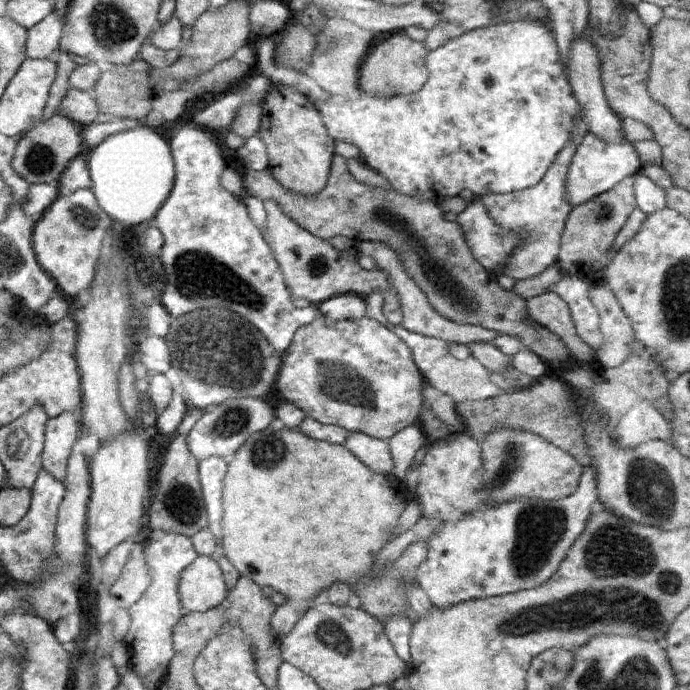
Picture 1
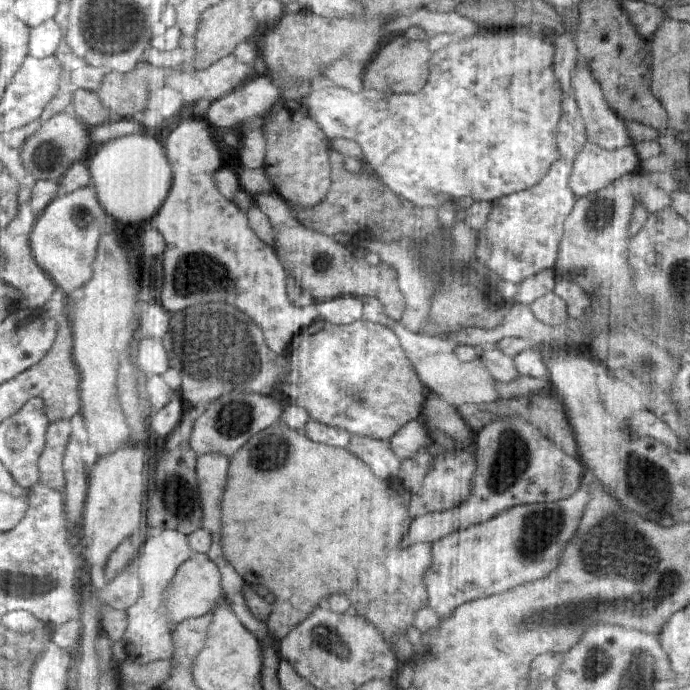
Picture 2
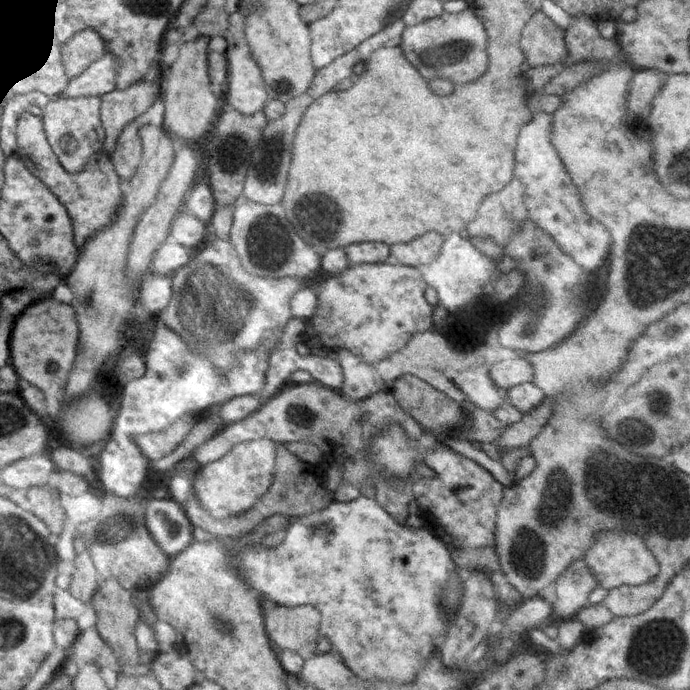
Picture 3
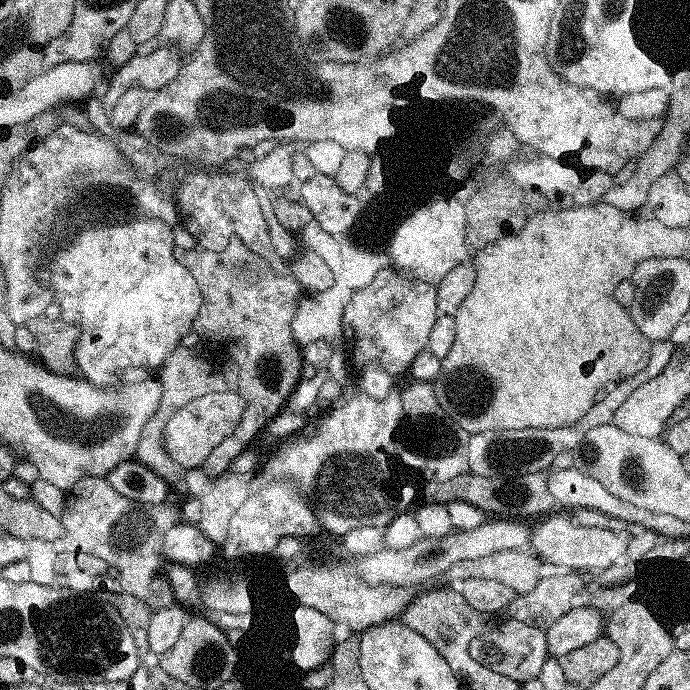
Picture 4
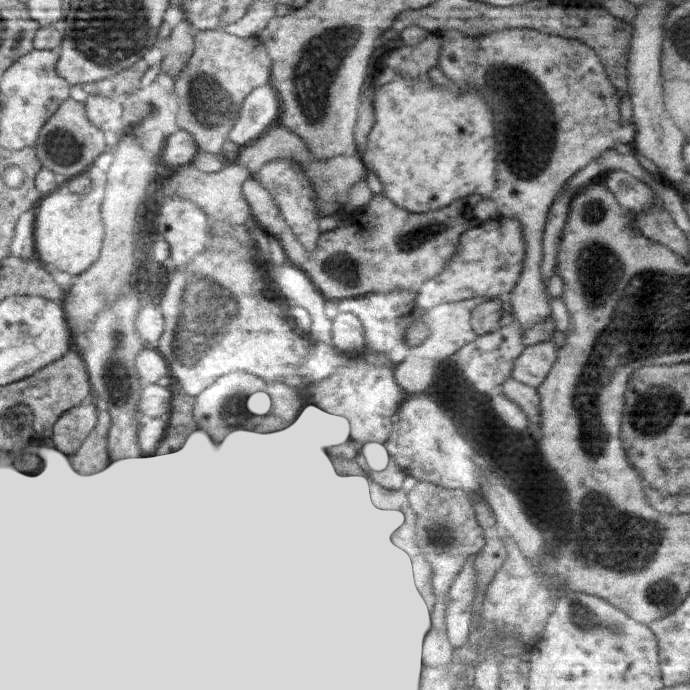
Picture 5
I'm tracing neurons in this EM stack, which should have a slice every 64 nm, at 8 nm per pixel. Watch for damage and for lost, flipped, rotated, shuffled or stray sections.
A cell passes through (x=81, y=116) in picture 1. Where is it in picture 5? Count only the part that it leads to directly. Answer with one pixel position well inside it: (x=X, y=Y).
(x=104, y=113)

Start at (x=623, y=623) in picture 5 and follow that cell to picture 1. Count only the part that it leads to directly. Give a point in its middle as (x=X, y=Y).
(x=619, y=685)

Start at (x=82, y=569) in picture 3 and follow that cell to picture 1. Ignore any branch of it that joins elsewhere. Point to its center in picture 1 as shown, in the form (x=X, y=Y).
(x=194, y=3)

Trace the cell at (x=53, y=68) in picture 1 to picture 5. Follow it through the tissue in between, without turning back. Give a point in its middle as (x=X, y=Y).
(x=31, y=91)

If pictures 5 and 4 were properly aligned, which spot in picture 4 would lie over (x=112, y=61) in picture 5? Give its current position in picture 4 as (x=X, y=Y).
(x=113, y=630)

